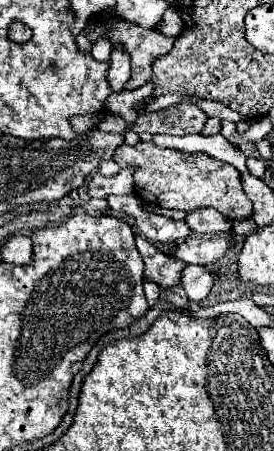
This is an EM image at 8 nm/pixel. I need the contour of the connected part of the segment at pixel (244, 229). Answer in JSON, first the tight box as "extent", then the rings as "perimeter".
{"extent":[232,219,258,237],"perimeter":[[[244,219],[244,221],[234,221],[232,231],[238,233],[238,235],[242,235],[242,237],[248,237],[248,235],[256,233],[258,227],[256,227],[256,223],[252,219]]]}

